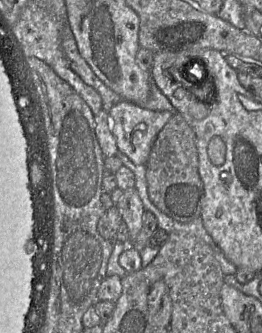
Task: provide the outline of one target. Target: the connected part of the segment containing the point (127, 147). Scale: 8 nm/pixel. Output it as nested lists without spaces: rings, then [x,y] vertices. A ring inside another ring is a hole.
[[[121,101],[109,111],[117,148],[134,164],[146,165],[158,133],[172,118],[169,111],[152,111]]]

